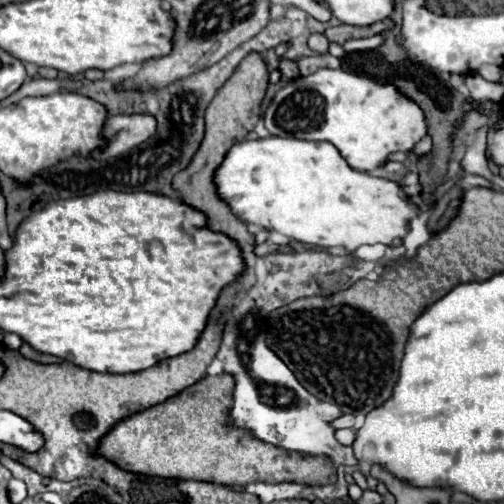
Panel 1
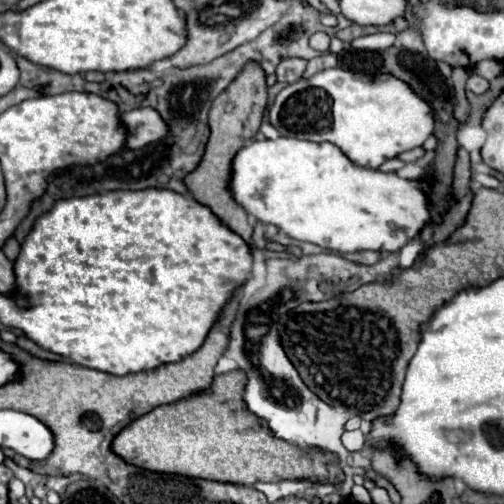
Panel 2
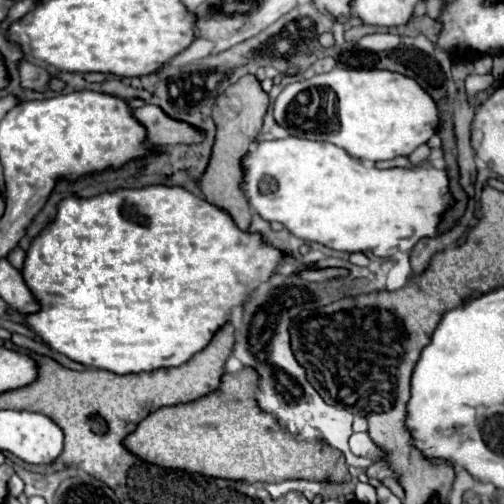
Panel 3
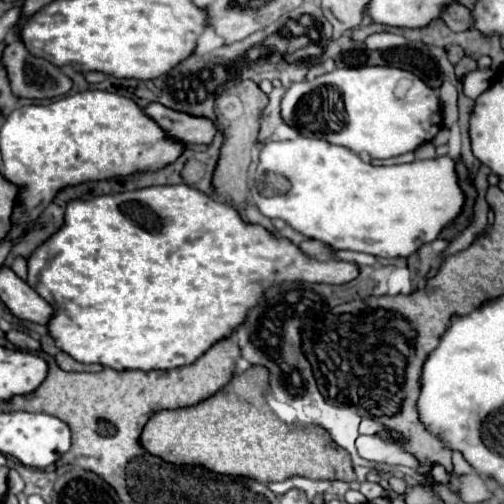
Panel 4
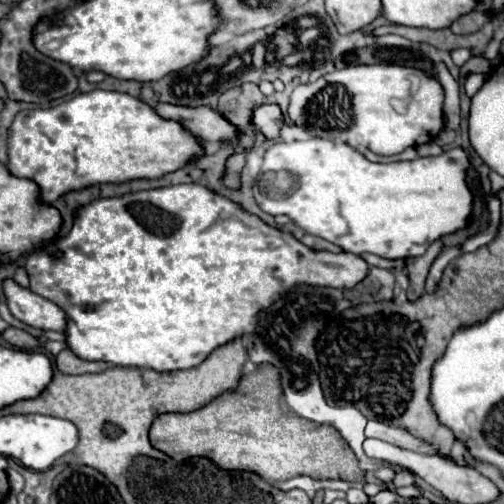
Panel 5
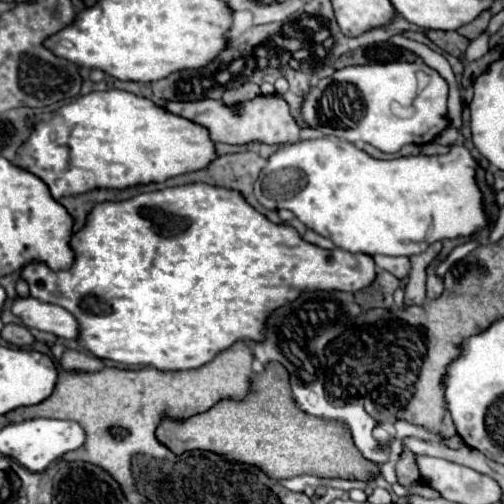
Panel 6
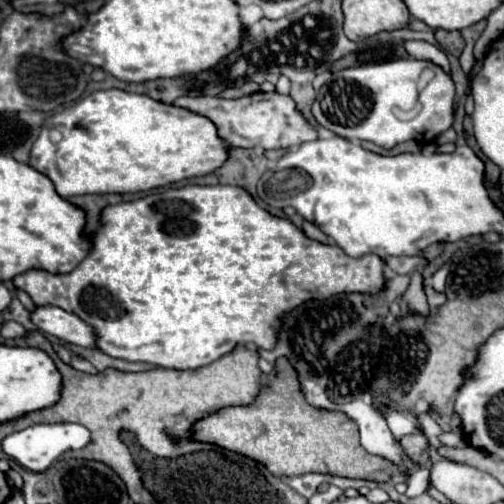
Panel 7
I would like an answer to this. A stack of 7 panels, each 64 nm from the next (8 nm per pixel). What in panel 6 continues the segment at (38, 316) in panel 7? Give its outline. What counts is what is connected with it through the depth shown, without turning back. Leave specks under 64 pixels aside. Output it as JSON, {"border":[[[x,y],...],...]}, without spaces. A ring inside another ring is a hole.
{"border":[[[18,298],[12,304],[12,314],[20,316],[26,326],[42,332],[50,332],[58,338],[66,338],[66,340],[80,338],[78,320],[68,310],[56,304],[44,304],[36,298]]]}

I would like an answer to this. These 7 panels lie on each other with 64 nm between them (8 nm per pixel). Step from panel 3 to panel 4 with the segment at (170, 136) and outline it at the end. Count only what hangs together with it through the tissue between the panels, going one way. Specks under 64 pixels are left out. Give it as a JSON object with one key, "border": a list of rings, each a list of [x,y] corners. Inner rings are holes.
{"border":[[[156,102],[146,108],[146,114],[170,136],[188,144],[210,144],[220,130],[220,126],[206,116],[184,116],[184,112],[172,112],[172,108],[164,108],[164,104]]]}

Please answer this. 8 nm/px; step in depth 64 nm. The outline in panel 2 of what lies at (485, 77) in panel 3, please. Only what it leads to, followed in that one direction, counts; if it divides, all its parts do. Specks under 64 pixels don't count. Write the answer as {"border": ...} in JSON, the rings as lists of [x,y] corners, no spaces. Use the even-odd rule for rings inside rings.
{"border":[[[472,74],[472,76],[468,78],[468,82],[466,82],[466,88],[468,88],[468,90],[472,90],[474,94],[482,94],[482,92],[486,92],[486,90],[488,90],[488,80],[486,80],[486,78],[482,78],[482,76]]]}

